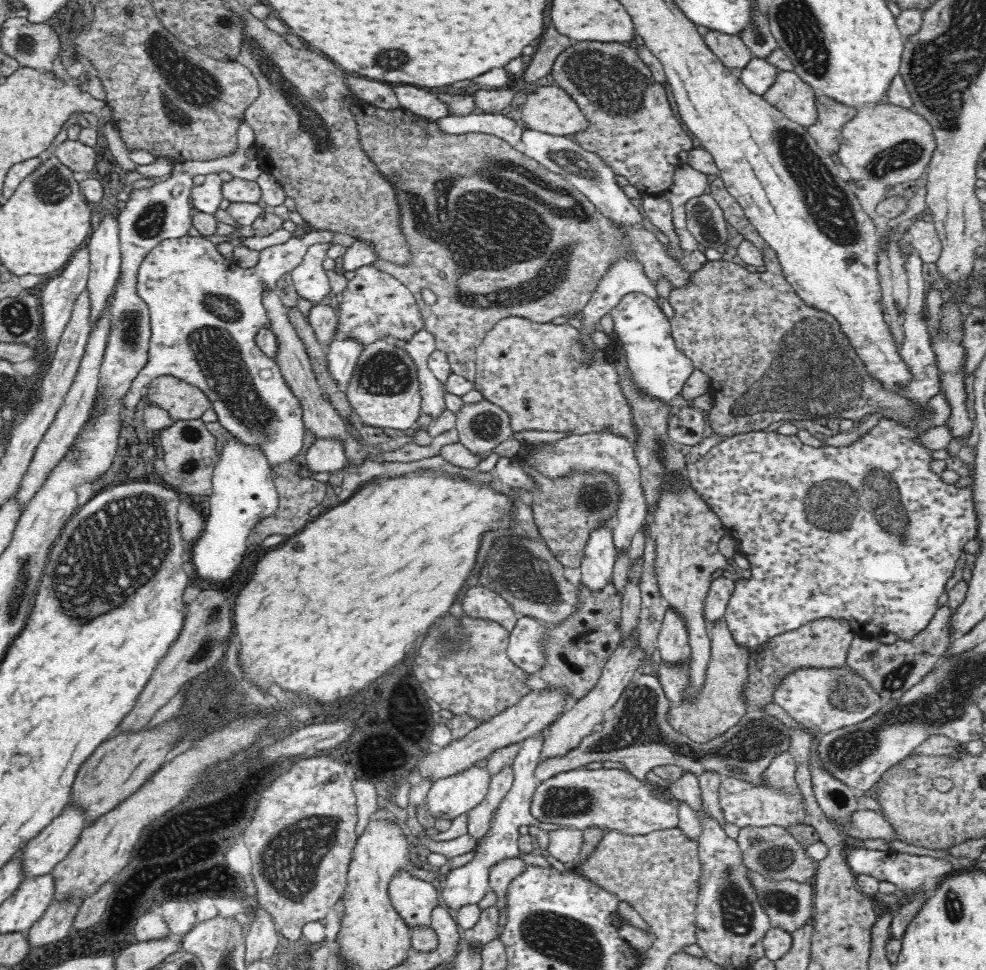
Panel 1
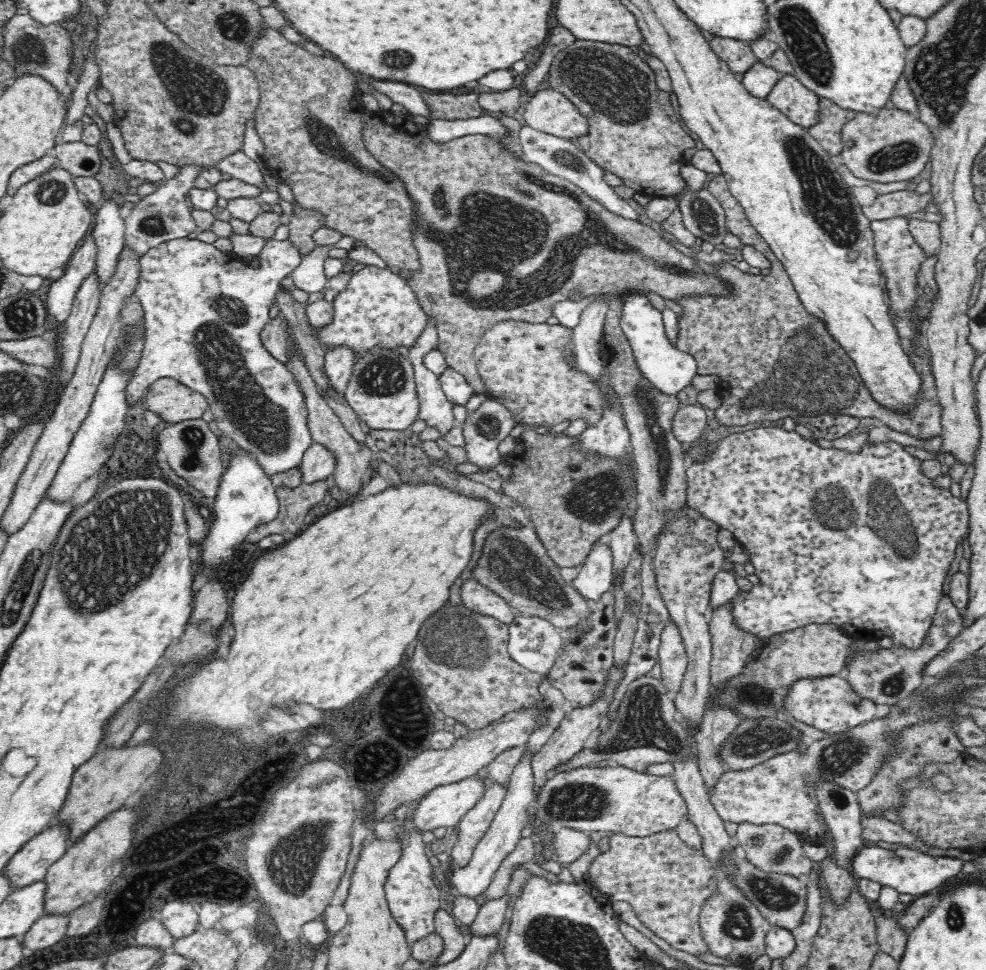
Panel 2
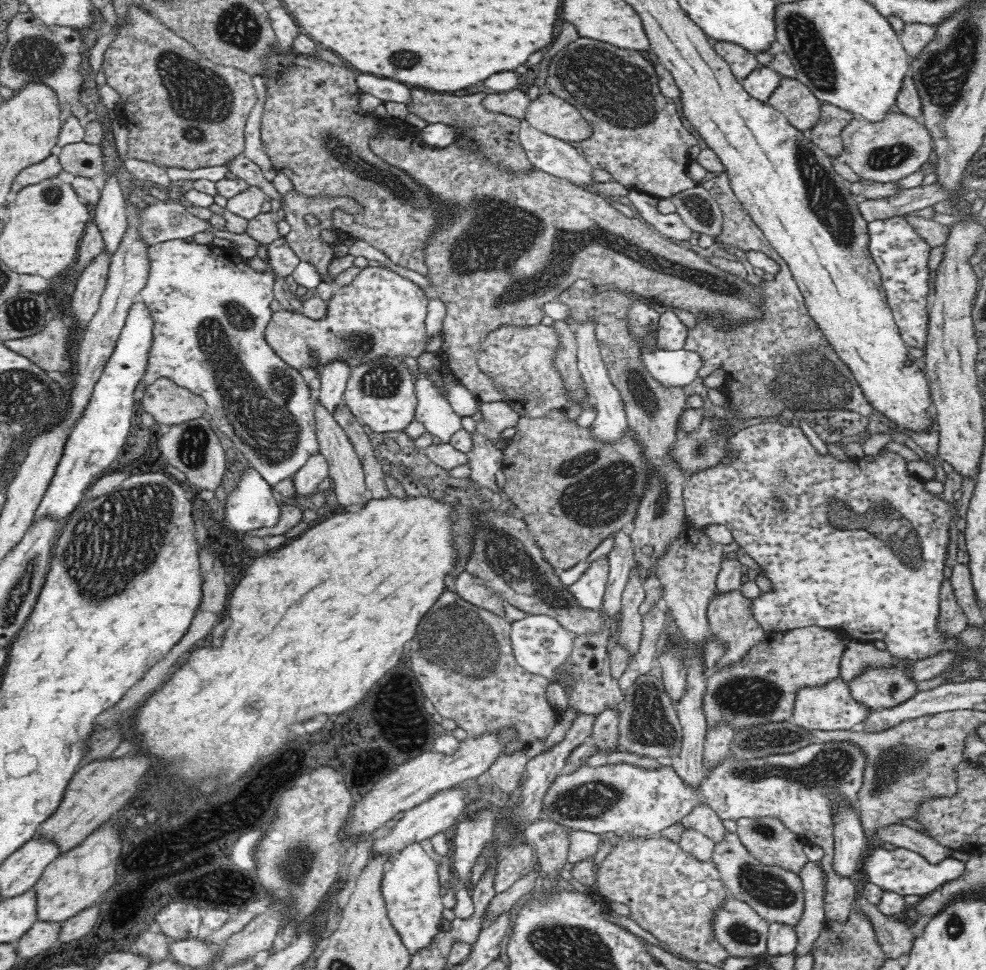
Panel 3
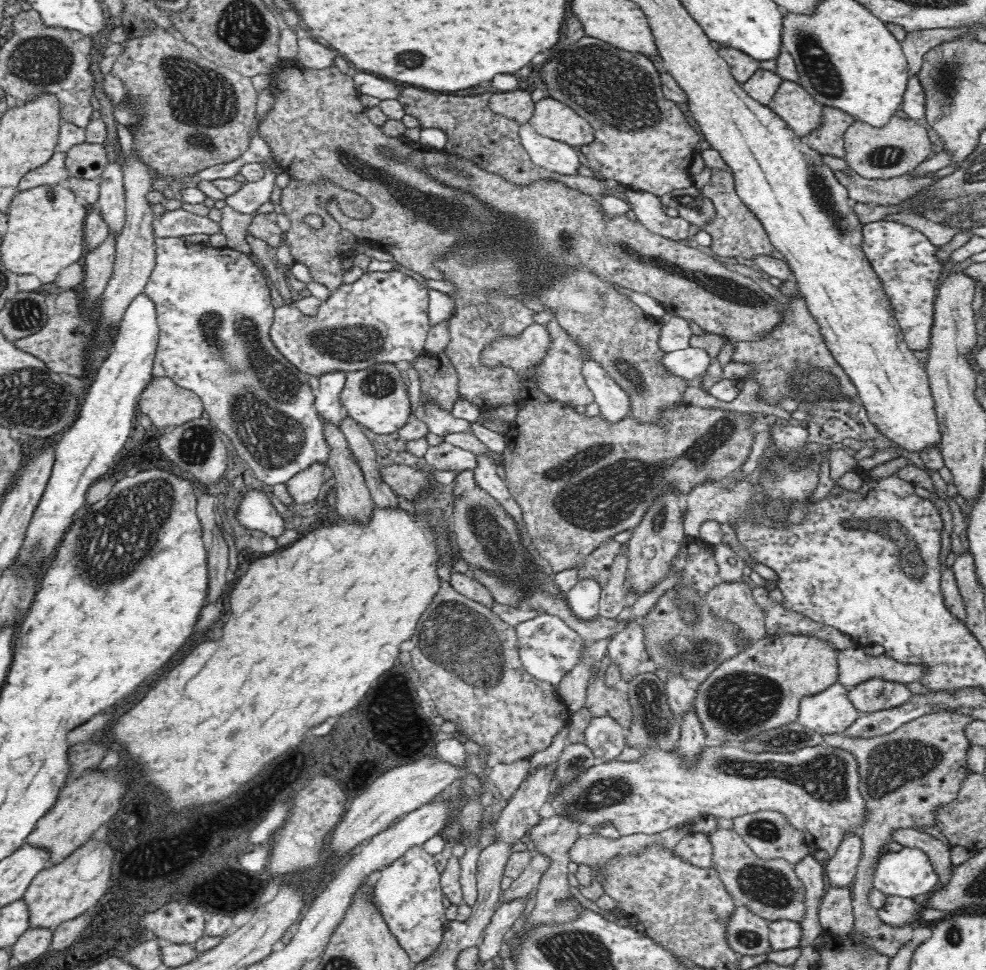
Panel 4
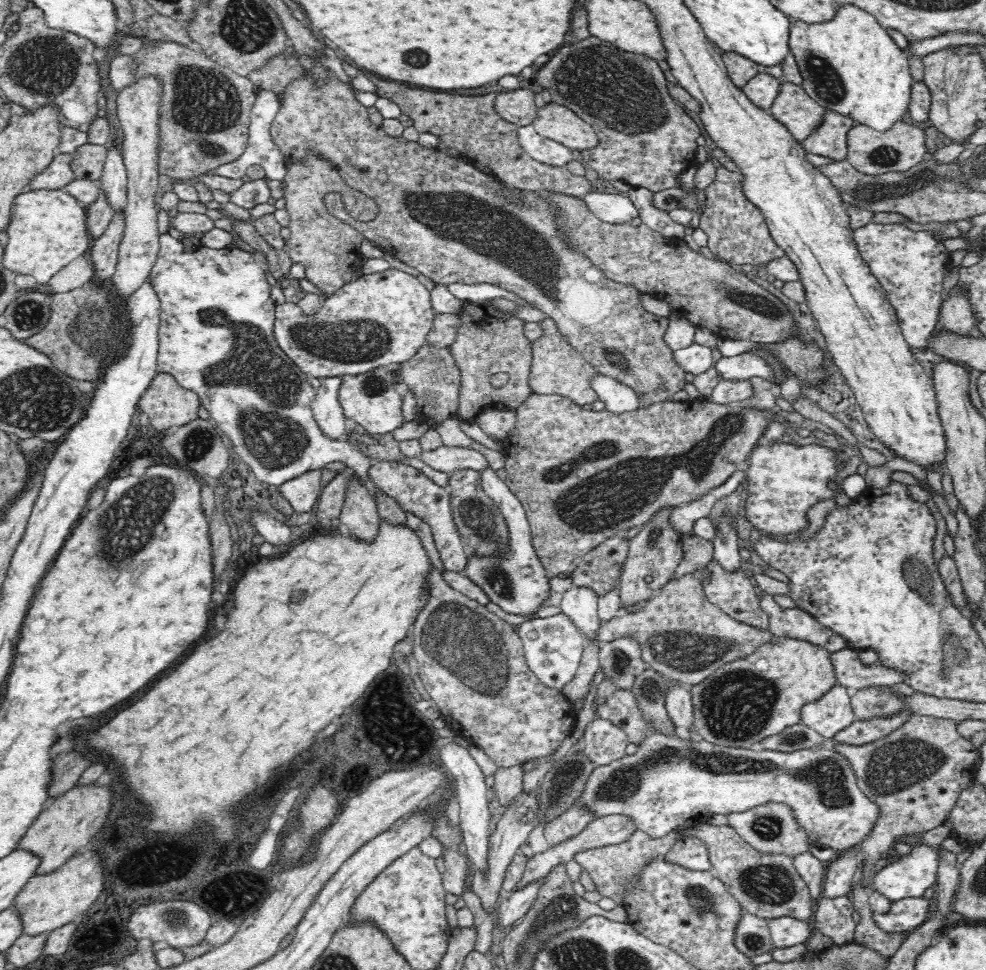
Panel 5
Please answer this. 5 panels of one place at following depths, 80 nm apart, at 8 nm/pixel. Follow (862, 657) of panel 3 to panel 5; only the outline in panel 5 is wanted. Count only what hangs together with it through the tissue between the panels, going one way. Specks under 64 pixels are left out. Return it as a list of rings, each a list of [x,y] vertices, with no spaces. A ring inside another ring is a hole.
[[[850,646],[830,654],[837,684],[860,689],[866,686],[892,686],[907,681],[907,672],[890,668],[879,660],[872,664],[862,663],[858,654],[859,650]]]

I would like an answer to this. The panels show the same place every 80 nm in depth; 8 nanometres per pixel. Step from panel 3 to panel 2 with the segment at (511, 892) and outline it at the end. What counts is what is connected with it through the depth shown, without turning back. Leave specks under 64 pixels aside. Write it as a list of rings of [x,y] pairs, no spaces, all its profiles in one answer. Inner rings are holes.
[[[504,895],[496,900],[489,900],[479,908],[475,921],[468,927],[468,931],[475,937],[500,937],[499,932],[504,924],[506,908],[510,896]]]

